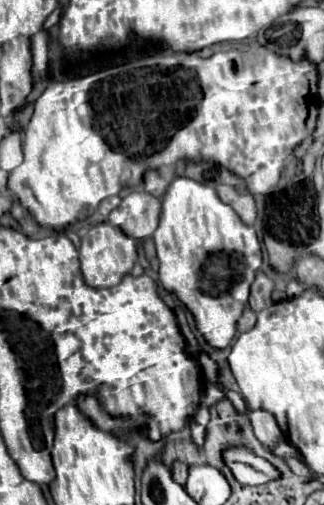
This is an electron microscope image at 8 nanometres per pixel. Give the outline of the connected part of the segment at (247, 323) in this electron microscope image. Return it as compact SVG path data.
M245 308L245 312L241 314L241 318L239 318L239 322L237 322L237 330L239 330L239 332L251 330L251 328L255 326L255 320L257 320L257 314L251 312L251 308Z

